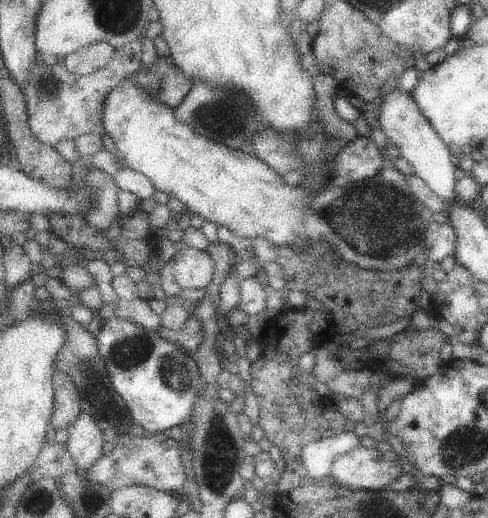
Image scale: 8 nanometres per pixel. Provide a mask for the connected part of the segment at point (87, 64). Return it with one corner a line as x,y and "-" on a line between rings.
107,42
92,43
88,48
65,57
63,62
72,72
88,76
110,65
115,50
116,48

